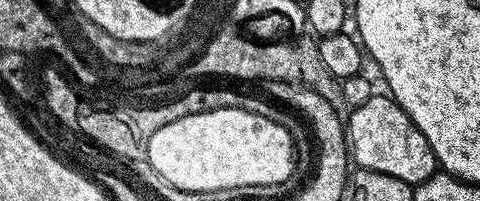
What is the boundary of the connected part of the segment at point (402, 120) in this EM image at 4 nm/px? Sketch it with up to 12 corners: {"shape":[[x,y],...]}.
{"shape":[[372,93],[345,119],[364,171],[412,185],[435,154],[390,94]]}

